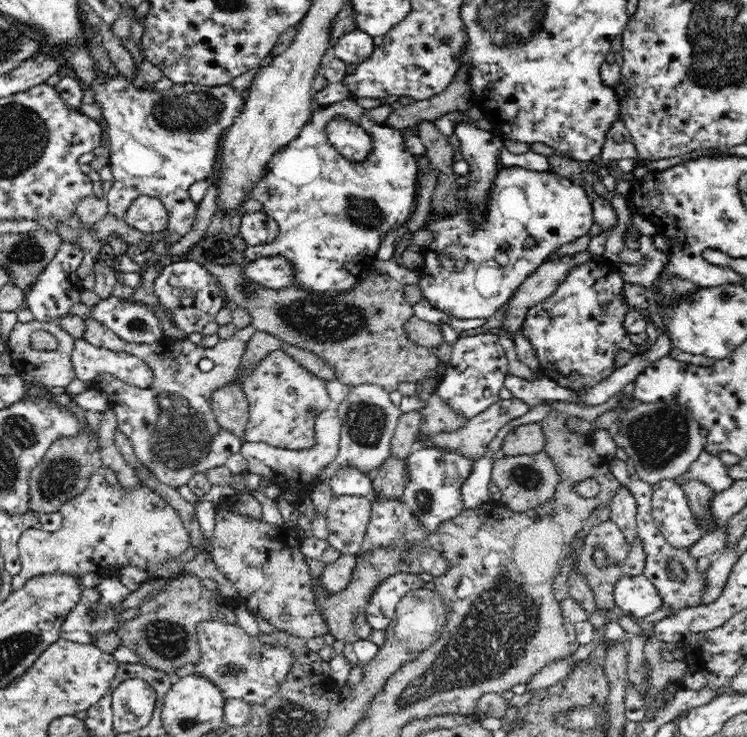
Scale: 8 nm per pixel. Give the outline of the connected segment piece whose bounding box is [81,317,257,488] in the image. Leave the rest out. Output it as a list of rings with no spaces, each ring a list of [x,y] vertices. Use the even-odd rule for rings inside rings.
[[[84,317],[84,322],[81,338],[86,342],[101,349],[134,355],[144,361],[154,374],[154,382],[148,388],[138,388],[112,375],[99,375],[94,380],[94,386],[107,394],[109,406],[117,416],[117,430],[130,439],[143,466],[153,472],[160,482],[172,488],[184,486],[195,474],[224,466],[231,454],[241,452],[243,442],[239,436],[218,424],[210,406],[210,396],[216,388],[228,385],[241,374],[240,366],[248,340],[257,328],[252,324],[237,328],[232,336],[220,339],[212,348],[198,346],[187,338],[163,337],[152,342],[170,344],[170,358],[166,360],[158,356],[162,346],[156,346],[154,350],[150,344],[126,342],[92,317]],[[202,358],[212,360],[210,371],[204,372],[198,367]]]

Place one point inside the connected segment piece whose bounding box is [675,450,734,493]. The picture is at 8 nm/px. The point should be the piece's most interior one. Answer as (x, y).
(708, 469)

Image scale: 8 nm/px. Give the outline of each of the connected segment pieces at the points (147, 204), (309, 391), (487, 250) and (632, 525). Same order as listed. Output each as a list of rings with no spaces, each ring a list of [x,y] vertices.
[[[138,196],[126,208],[123,220],[133,230],[144,233],[159,233],[168,228],[168,211],[158,198]]]
[[[282,349],[269,352],[242,380],[241,389],[248,401],[249,421],[242,438],[273,447],[302,450],[316,444],[316,416],[333,406],[326,382],[306,370]]]
[[[518,166],[500,167],[498,178],[494,180],[487,199],[483,204],[482,226],[470,226],[470,203],[463,198],[465,189],[471,183],[469,176],[456,176],[455,187],[460,188],[455,213],[442,215],[427,222],[424,229],[432,233],[433,241],[424,247],[424,264],[418,269],[417,288],[434,308],[462,320],[487,319],[498,313],[501,306],[508,303],[517,288],[527,276],[544,262],[552,252],[565,244],[574,242],[588,234],[594,215],[591,205],[592,195],[568,178],[548,172],[527,170]]]
[[[621,486],[609,502],[611,519],[618,525],[620,534],[625,536],[627,543],[632,546],[637,536],[637,504],[634,495]]]

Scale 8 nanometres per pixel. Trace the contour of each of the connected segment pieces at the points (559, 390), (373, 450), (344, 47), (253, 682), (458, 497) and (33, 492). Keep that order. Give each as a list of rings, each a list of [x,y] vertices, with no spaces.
[[[508,374],[505,387],[512,392],[514,397],[523,400],[530,409],[544,403],[544,400],[562,400],[572,403],[576,401],[579,404],[576,392],[559,386],[556,381],[548,377],[540,380],[526,380],[526,378]]]
[[[360,384],[351,387],[347,397],[335,405],[341,422],[341,441],[338,456],[319,474],[319,482],[327,483],[340,467],[356,467],[368,474],[372,468],[380,468],[391,455],[390,444],[399,418],[403,412],[392,403],[389,392],[376,384]]]
[[[357,28],[338,39],[331,49],[331,54],[346,63],[359,65],[370,58],[373,50],[373,37]]]
[[[204,620],[197,625],[197,642],[199,643],[200,660],[194,665],[187,666],[183,669],[184,673],[196,673],[210,679],[214,683],[225,699],[238,698],[252,704],[264,703],[266,698],[274,696],[286,676],[290,674],[295,662],[295,657],[289,648],[278,645],[277,647],[263,645],[261,641],[254,636],[249,636],[238,625],[223,624],[222,622],[214,622],[214,620]]]
[[[415,447],[406,458],[407,478],[400,500],[410,507],[418,523],[428,531],[436,532],[440,524],[458,516],[465,509],[461,484],[469,478],[474,460],[460,452],[441,448]]]
[[[86,434],[78,436],[60,436],[44,454],[29,476],[29,510],[34,512],[58,512],[60,506],[81,493],[89,483],[94,472],[103,468],[99,444]]]

